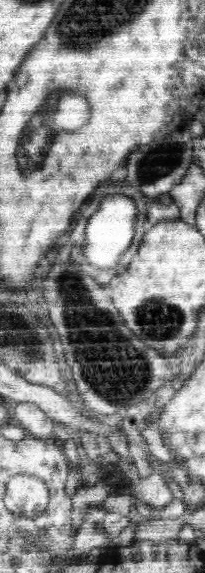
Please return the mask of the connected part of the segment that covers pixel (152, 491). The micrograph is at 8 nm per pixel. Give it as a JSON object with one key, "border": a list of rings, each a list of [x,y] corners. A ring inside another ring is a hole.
{"border":[[[156,472],[143,479],[137,479],[130,488],[130,494],[157,510],[171,504],[176,495],[163,480],[163,476]]]}

